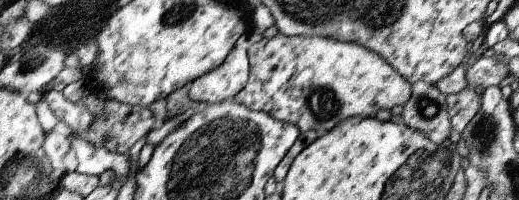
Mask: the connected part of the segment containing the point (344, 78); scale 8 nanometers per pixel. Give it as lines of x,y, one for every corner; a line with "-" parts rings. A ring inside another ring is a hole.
278,33
274,38
265,38
259,42
253,43
248,48
248,61
250,64
249,78
245,88
234,96
235,102
247,106
254,111
265,112
269,114
271,118
275,120
280,120
283,122
288,122
291,124
296,124
299,130
304,133
310,130
315,130
319,134
327,133
334,126
337,126
339,122
347,120
349,117
363,117
363,118
373,118
379,110
393,110
397,111
402,105
404,105
409,98
411,98
412,85
407,82
397,70
393,68
386,60
383,60
382,56
379,56
376,52
357,44
356,42
341,42
340,40
335,40
335,38
321,38
321,36
285,36
284,34

